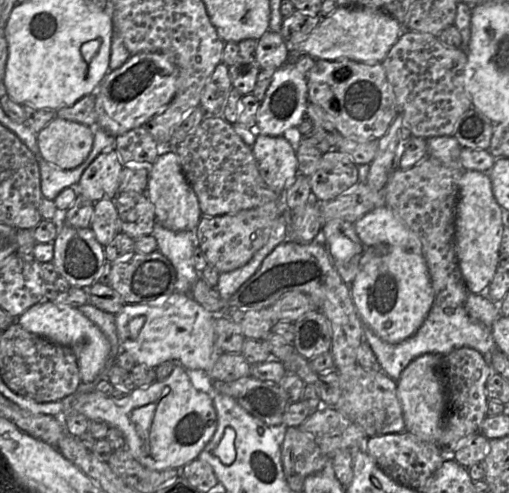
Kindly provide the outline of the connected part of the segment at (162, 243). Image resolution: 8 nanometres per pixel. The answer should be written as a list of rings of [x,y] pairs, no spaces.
[[[156,223],[151,235],[156,239],[157,250],[167,257],[175,268],[175,292],[189,294],[200,279],[200,273],[194,268],[193,261],[195,231],[172,231]]]

